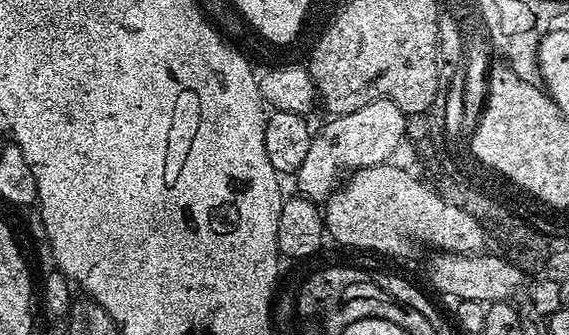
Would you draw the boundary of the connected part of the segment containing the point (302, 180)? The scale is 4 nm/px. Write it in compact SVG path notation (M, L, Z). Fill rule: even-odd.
M381 99L368 103L351 114L335 116L322 130L315 132L311 139L311 147L296 174L297 192L309 197L315 203L322 203L329 198L336 188L338 176L343 165L346 171L367 169L373 165L385 165L398 149L398 144L406 137L406 118L396 103Z

